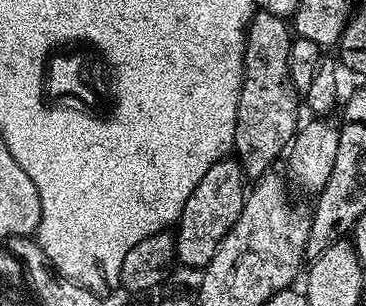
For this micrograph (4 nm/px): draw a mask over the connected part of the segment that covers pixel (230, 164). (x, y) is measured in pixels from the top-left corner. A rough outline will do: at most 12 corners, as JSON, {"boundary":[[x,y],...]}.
{"boundary":[[238,159],[205,170],[173,232],[180,265],[206,268],[248,193]]}

